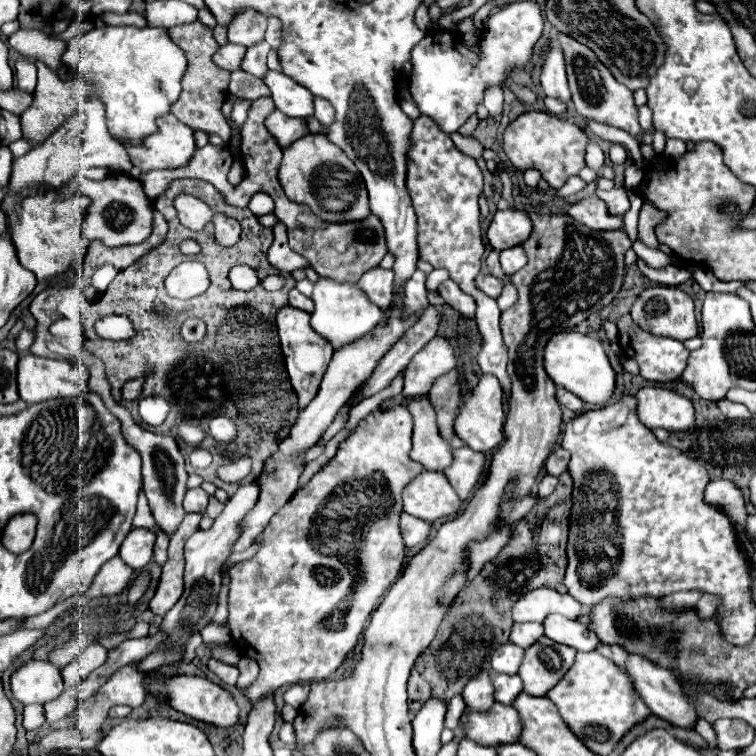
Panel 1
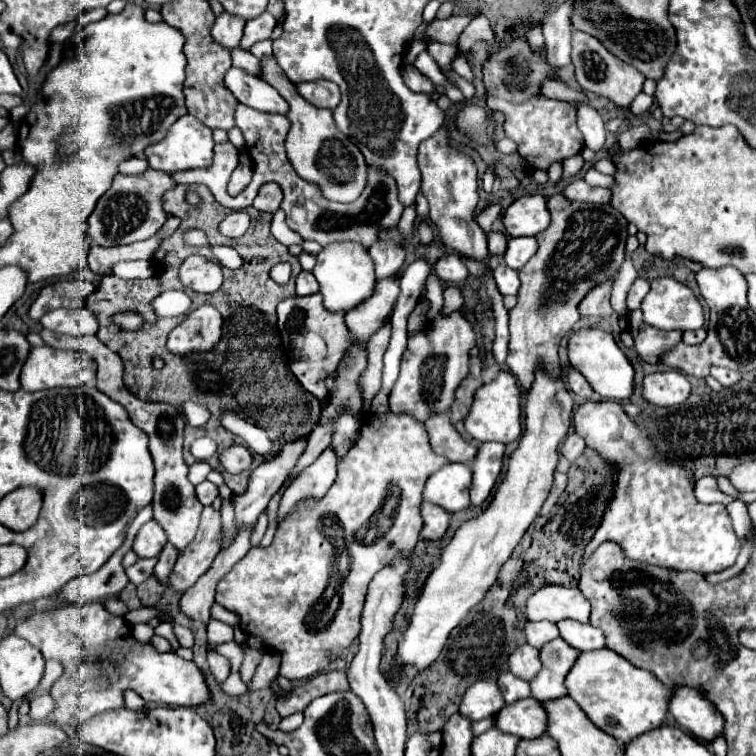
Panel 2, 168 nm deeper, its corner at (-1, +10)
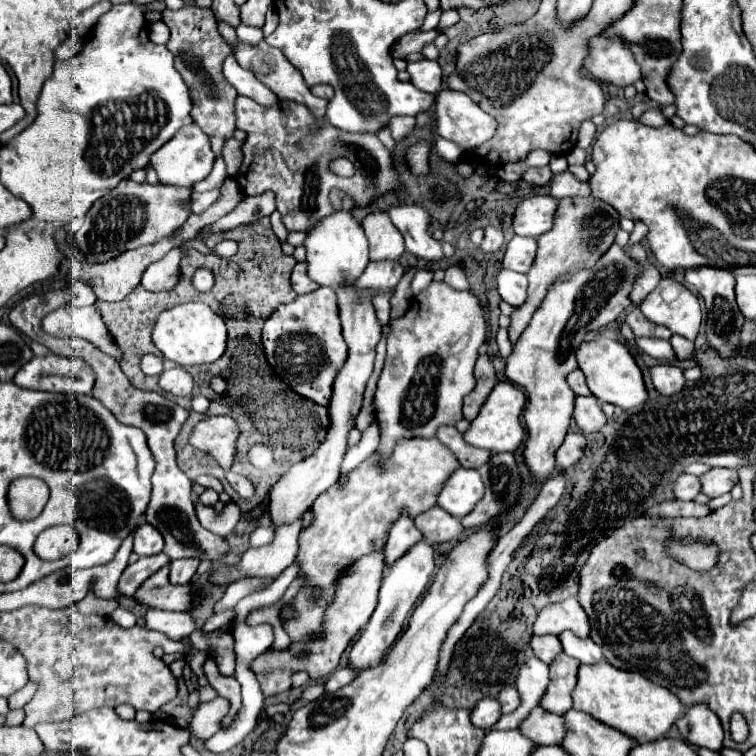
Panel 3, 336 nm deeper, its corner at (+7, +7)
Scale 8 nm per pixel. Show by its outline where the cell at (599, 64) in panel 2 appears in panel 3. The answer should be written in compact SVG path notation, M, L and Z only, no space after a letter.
M595 37L591 41L585 71L595 79L627 87L641 79L639 65L623 37Z

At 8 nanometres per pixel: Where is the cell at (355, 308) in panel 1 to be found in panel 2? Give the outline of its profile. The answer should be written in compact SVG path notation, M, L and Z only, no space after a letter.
M335 242L323 248L317 254L317 264L313 268L313 276L317 278L321 286L323 296L323 308L331 310L335 314L347 314L349 310L363 304L371 294L375 294L375 272L373 262L367 254L367 250L357 242Z

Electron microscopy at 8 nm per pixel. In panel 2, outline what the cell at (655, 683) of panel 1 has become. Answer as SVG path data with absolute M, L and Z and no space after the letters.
M671 686L669 714L697 738L713 740L715 734L723 732L723 716L695 688Z

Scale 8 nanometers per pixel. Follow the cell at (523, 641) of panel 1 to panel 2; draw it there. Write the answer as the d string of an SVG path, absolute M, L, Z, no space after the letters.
M525 622L525 636L527 636L527 642L533 646L533 648L541 648L543 644L547 644L549 640L557 638L559 636L559 630L555 624L551 622Z

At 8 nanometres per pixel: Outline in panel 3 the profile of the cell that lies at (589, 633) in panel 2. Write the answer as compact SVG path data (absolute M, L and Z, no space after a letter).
M571 631L559 635L561 643L563 643L563 651L577 659L579 663L585 663L585 665L593 665L593 663L599 663L603 661L603 653L599 649L597 643L593 643L591 639L581 639L577 635L573 635Z

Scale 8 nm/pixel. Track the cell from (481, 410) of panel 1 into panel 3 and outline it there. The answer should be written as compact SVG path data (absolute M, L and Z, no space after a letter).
M499 381L487 397L485 405L481 407L479 415L471 421L471 427L465 433L465 441L475 447L489 449L491 453L515 453L525 439L525 429L521 425L521 411L525 407L525 401L527 397L519 387L507 381Z

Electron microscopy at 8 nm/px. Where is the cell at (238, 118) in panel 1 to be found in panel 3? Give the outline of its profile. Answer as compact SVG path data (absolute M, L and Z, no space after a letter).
M229 55L223 63L223 73L227 77L227 81L237 89L239 95L247 95L251 99L255 99L261 105L273 105L277 101L275 93L271 93L271 89L267 89L261 81L257 81L257 77L253 73L247 73L247 69L243 69L233 55Z

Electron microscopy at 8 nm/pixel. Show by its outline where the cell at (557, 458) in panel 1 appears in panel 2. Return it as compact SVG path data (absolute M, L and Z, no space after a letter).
M569 432L569 436L565 438L565 442L561 446L561 456L567 458L569 462L573 462L573 460L577 460L583 454L583 450L585 450L585 440L579 438L577 434Z

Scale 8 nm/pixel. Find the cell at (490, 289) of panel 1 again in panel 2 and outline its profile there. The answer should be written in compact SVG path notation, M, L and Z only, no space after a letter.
M501 264L493 270L493 276L495 276L495 282L497 282L497 288L501 294L517 294L519 290L519 276L515 270L511 270L509 266Z

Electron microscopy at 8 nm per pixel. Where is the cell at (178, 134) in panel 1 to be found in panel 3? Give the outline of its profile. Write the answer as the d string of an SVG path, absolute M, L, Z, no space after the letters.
M195 123L179 129L179 133L175 133L175 137L171 141L167 141L161 149L157 149L151 155L151 167L157 171L159 181L163 185L187 187L187 189L191 189L199 181L203 181L211 173L213 163L215 163L215 155L211 151L209 137Z

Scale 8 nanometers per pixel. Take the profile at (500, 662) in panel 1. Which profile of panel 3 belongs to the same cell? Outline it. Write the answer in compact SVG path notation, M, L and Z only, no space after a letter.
M529 657L517 677L517 691L521 695L521 705L511 715L503 715L495 729L517 729L523 719L535 709L547 691L549 685L549 667L537 657Z

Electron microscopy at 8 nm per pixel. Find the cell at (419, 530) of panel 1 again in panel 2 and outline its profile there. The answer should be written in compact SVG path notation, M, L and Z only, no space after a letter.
M423 502L421 514L423 514L421 536L427 540L439 540L449 526L451 514L447 510L443 510L441 506L435 506L431 502Z

